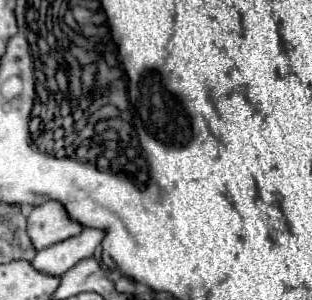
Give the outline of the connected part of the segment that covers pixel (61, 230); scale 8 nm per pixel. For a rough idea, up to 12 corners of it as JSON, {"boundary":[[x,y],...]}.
{"boundary":[[50,200],[30,212],[26,230],[42,250],[82,226]]}

